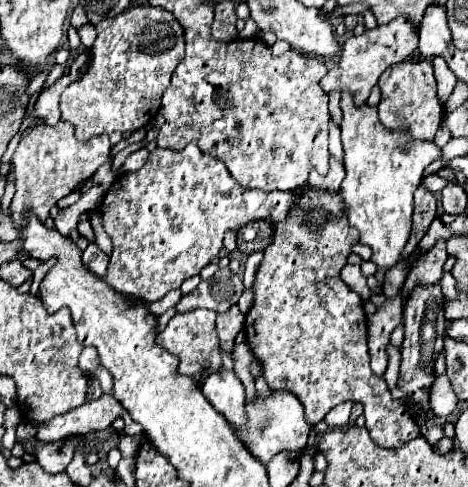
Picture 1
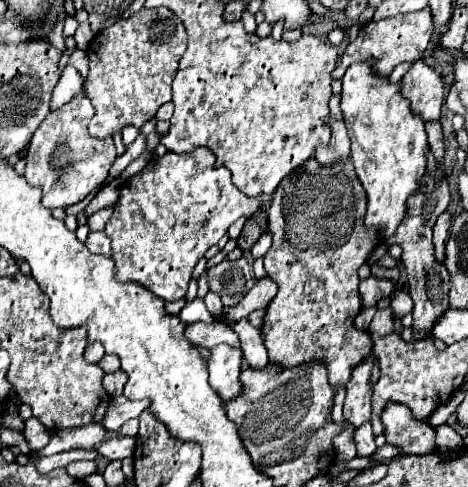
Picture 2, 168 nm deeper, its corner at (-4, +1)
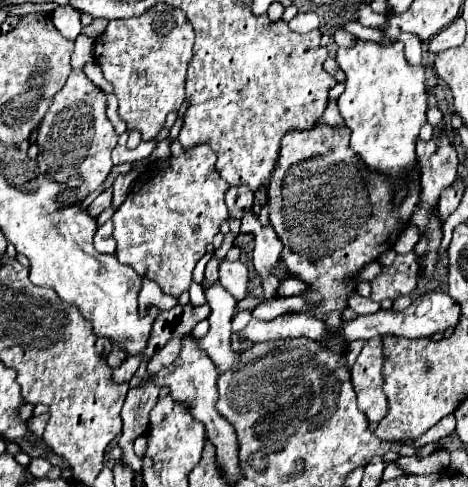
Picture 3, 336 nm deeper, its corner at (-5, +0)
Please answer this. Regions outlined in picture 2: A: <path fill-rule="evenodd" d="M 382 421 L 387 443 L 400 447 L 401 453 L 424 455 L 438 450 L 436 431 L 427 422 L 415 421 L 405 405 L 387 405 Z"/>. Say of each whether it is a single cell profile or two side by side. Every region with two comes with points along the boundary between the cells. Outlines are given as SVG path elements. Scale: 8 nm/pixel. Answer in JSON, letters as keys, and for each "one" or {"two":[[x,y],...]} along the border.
{"A":"one"}

